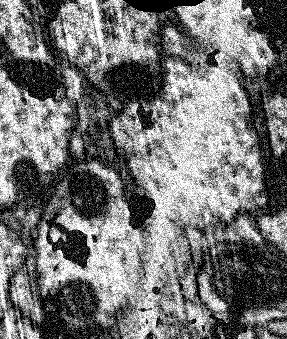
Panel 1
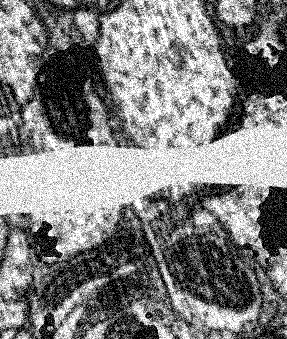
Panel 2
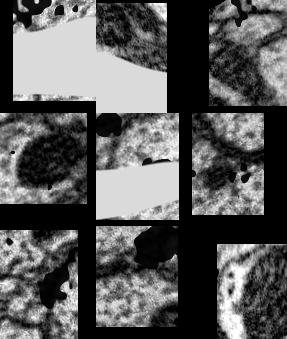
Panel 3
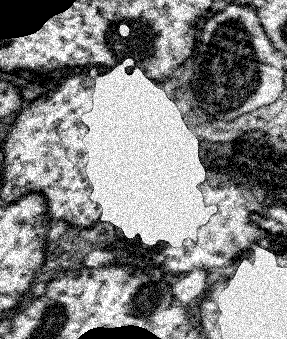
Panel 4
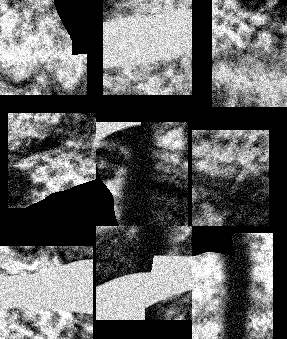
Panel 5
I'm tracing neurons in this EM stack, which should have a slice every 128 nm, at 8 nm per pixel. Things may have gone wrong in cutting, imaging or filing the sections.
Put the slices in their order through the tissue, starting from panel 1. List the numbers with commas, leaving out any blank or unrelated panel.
1, 5, 4, 3, 2

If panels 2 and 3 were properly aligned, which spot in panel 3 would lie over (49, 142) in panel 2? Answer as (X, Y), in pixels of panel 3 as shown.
(20, 142)

